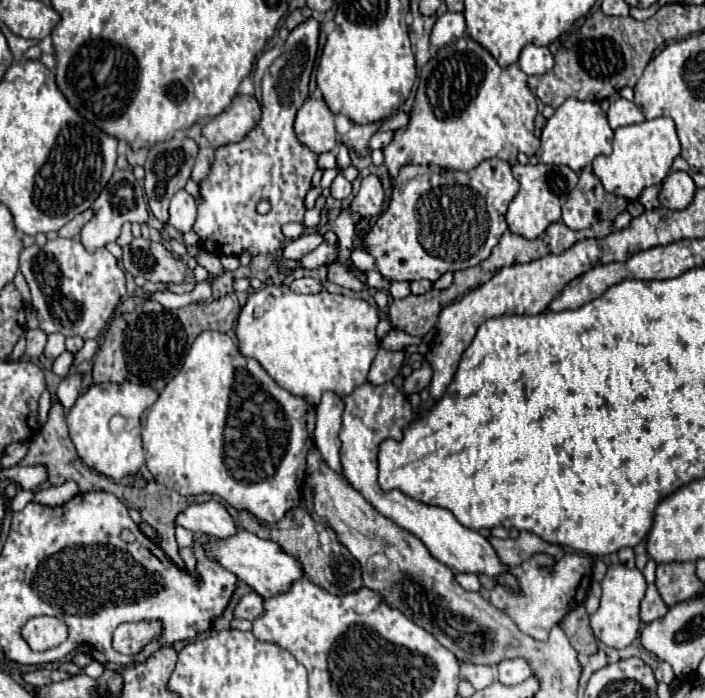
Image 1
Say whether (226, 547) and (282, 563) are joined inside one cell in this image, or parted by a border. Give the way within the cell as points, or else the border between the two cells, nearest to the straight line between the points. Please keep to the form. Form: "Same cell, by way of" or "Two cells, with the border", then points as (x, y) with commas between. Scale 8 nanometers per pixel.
Same cell, by way of (265, 560)

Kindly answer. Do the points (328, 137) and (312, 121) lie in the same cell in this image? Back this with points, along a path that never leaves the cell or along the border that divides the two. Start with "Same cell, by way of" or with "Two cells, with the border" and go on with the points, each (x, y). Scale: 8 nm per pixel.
Same cell, by way of (323, 127)

